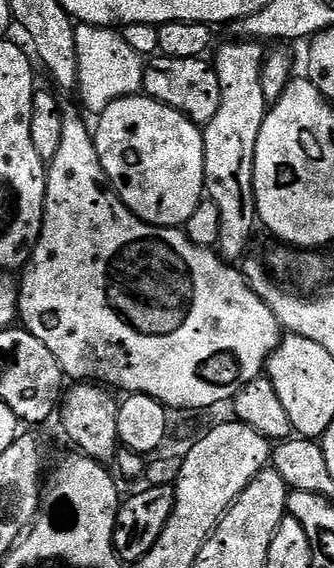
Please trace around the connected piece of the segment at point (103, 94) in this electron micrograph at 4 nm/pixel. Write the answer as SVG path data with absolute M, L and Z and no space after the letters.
M77 26L75 32L75 56L77 57L77 89L81 102L99 116L115 100L131 98L142 93L145 84L146 59L129 47L127 40L116 30L107 26Z

